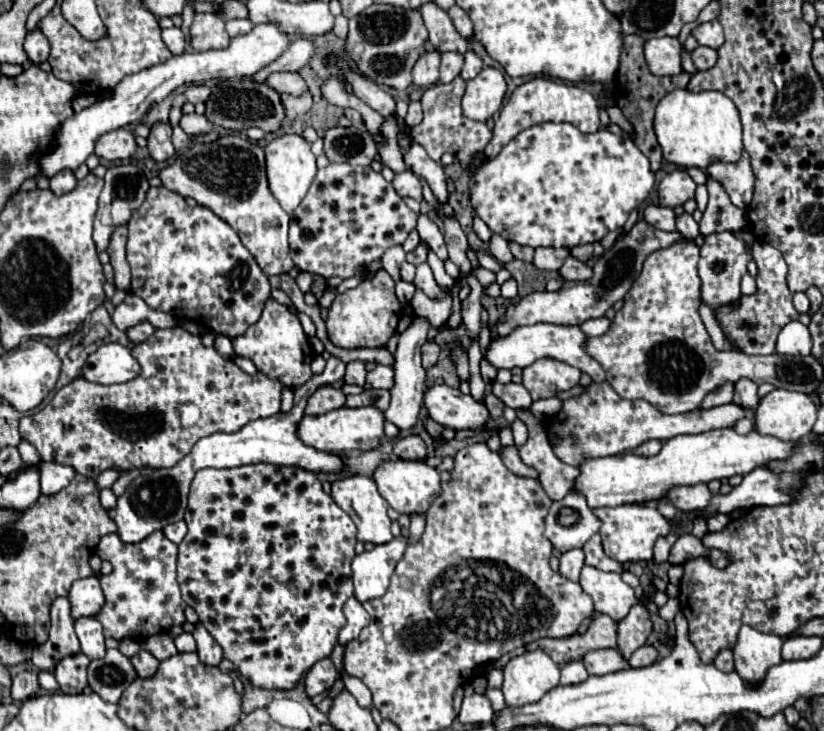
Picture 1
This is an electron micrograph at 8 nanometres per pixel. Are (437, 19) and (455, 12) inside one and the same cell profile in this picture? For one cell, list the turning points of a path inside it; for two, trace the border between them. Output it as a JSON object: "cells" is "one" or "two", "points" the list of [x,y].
{"cells":"two","points":[[447,11],[457,32],[467,39]]}

